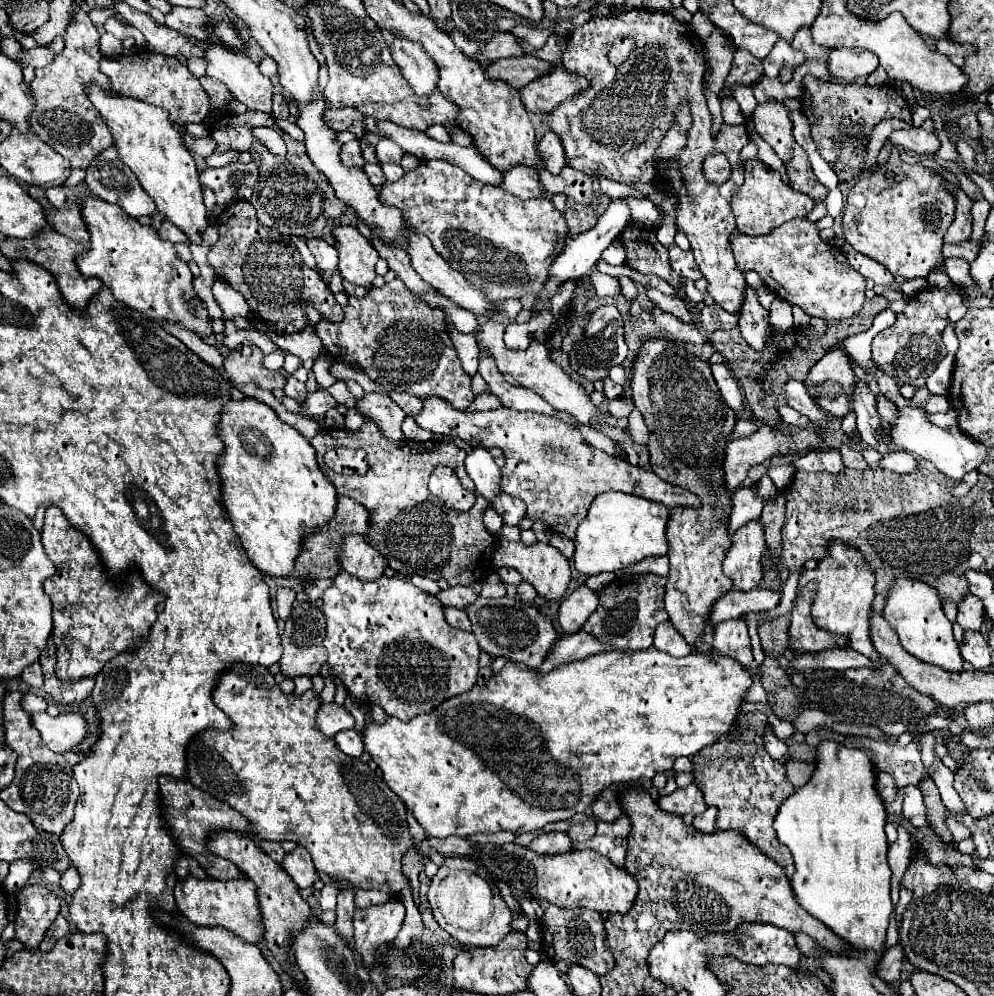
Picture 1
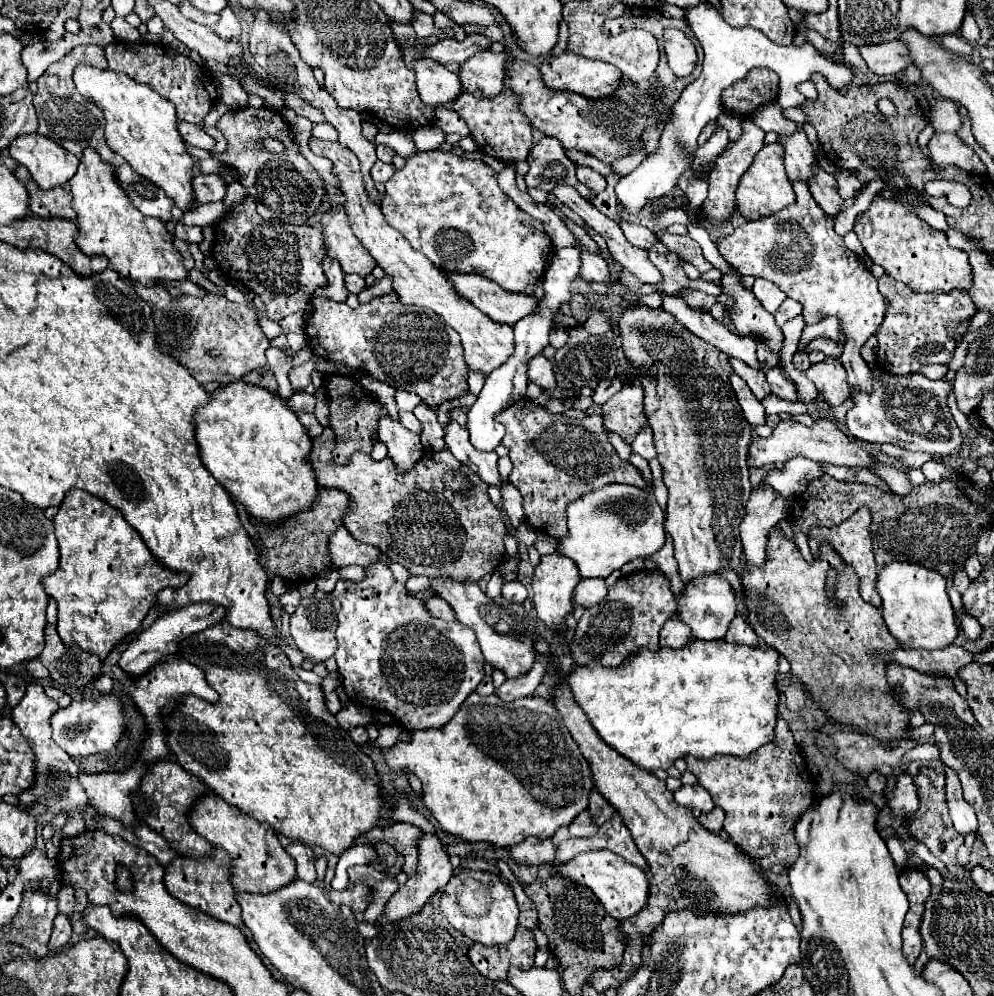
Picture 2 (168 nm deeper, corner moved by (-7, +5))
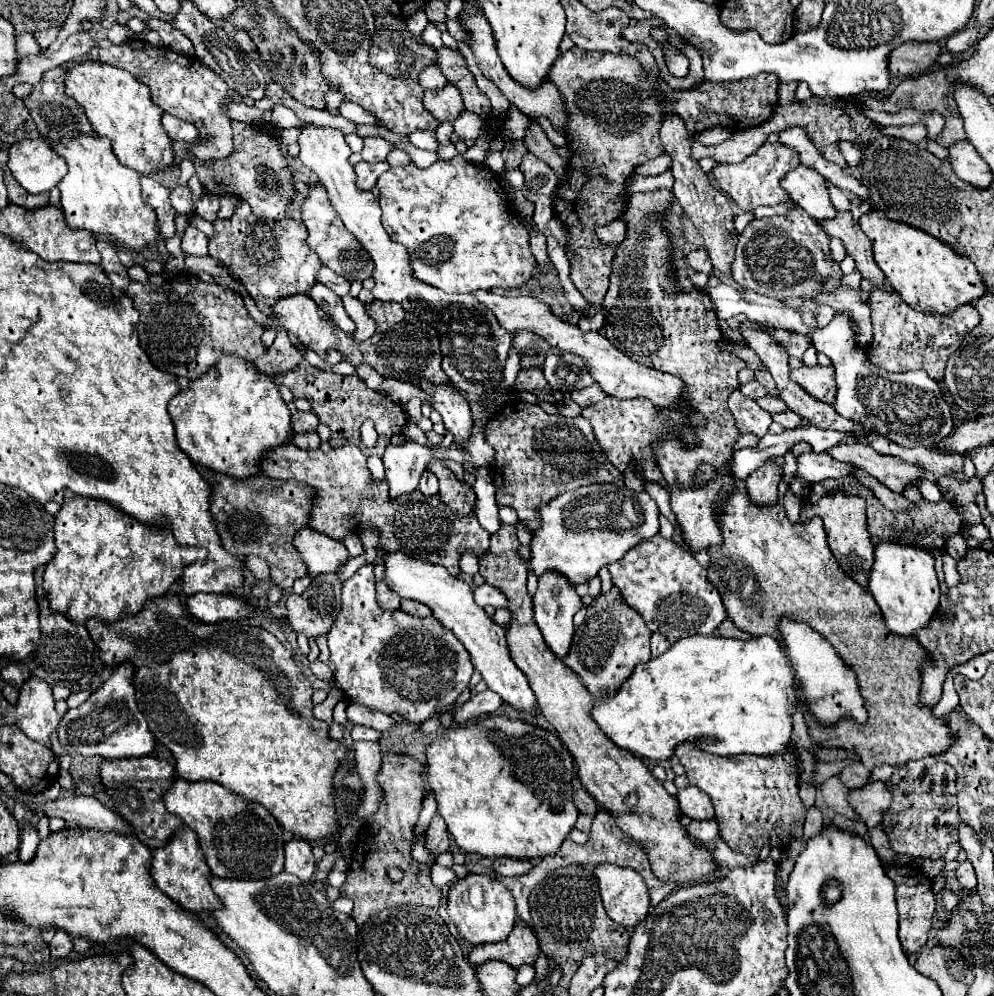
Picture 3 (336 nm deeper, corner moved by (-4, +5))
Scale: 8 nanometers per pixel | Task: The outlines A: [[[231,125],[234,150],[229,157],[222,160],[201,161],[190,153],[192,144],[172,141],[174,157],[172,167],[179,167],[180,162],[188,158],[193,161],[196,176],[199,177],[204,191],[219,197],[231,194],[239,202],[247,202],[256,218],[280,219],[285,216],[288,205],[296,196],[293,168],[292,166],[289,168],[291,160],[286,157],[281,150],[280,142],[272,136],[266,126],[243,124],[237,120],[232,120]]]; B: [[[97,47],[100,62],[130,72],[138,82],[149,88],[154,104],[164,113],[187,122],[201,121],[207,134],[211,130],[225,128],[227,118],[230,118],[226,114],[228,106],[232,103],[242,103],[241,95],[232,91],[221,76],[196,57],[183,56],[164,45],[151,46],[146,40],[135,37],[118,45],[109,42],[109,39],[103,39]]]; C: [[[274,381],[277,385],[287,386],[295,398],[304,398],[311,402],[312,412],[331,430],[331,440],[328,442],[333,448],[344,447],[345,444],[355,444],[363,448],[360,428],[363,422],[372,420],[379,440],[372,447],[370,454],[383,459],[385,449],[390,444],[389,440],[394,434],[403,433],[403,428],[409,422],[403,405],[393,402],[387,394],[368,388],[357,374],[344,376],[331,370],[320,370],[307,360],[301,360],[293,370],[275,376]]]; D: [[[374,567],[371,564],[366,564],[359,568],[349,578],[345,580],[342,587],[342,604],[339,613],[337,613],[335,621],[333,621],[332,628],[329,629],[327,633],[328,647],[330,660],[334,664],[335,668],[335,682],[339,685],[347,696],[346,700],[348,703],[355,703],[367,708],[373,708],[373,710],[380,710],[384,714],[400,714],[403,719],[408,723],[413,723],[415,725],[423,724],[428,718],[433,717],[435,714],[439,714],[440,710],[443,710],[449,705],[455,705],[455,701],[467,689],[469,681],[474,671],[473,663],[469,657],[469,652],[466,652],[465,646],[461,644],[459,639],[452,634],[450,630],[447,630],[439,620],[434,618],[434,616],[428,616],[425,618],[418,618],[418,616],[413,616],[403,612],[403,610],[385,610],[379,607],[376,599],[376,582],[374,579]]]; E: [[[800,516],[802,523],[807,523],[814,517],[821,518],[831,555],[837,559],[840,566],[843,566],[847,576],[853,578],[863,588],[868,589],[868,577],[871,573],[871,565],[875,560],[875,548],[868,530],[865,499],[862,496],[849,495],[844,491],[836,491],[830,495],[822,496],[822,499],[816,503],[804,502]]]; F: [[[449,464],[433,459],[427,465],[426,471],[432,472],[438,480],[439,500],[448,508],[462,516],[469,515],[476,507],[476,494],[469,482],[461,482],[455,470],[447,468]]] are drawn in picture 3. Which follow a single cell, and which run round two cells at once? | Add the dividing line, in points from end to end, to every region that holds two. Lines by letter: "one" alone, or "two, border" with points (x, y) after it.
A: one
B: one
C: one
D: one
E: one
F: one

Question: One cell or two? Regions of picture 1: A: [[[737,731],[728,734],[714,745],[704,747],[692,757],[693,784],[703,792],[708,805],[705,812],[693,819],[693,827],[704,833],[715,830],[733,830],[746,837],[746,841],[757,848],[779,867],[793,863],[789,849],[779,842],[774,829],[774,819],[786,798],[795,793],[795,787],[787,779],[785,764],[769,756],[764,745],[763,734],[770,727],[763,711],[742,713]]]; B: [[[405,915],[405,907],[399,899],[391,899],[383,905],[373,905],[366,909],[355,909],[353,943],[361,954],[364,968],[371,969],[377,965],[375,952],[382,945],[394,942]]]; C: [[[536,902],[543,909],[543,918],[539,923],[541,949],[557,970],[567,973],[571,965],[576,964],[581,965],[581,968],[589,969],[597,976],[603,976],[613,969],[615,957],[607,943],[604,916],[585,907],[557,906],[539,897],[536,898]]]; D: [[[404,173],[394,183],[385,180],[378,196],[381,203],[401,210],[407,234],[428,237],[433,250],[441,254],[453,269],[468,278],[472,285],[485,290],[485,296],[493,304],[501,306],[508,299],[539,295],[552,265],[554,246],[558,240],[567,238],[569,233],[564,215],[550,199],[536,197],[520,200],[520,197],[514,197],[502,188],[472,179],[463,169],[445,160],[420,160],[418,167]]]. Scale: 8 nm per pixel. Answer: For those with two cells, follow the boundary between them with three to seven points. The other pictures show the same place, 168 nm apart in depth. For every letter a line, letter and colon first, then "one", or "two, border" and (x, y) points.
A: two, border (708, 806), (713, 805), (717, 810), (715, 818), (716, 829)
B: one
C: one
D: one

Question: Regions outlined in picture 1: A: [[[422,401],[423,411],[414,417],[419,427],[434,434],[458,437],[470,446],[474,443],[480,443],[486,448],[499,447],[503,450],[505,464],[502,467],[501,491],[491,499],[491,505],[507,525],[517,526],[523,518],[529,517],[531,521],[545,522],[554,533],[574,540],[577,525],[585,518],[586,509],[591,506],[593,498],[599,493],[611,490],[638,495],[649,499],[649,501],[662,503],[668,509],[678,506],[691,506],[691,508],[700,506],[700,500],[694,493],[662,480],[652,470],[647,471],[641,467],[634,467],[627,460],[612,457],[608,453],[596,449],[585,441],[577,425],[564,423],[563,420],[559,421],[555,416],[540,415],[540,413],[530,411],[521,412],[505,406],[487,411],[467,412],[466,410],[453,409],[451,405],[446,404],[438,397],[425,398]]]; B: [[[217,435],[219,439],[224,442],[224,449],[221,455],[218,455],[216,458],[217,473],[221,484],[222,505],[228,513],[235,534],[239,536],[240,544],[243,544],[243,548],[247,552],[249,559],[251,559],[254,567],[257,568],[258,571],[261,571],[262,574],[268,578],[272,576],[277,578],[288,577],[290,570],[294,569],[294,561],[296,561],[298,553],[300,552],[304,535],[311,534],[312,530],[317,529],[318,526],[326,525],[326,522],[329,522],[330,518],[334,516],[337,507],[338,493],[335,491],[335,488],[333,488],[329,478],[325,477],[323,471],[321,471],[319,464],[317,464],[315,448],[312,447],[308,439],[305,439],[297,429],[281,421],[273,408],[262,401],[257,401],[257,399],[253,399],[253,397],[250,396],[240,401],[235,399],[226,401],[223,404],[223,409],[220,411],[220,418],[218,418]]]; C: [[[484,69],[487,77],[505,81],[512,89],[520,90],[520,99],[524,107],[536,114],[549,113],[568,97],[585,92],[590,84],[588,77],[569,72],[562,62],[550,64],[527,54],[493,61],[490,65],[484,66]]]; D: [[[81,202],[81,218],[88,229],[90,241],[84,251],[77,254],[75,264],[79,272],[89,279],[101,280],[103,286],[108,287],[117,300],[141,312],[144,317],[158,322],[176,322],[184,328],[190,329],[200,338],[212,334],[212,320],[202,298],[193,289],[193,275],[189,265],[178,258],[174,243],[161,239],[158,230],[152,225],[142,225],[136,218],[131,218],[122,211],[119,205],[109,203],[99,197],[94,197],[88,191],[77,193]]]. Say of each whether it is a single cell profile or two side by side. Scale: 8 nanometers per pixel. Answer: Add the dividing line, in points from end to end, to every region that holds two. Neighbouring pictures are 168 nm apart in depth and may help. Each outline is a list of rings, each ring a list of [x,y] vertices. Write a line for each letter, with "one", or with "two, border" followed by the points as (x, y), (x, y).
A: two, border (501, 490), (519, 497), (525, 503), (525, 516)
B: one
C: two, border (552, 64), (547, 72), (533, 78), (519, 89)
D: one

